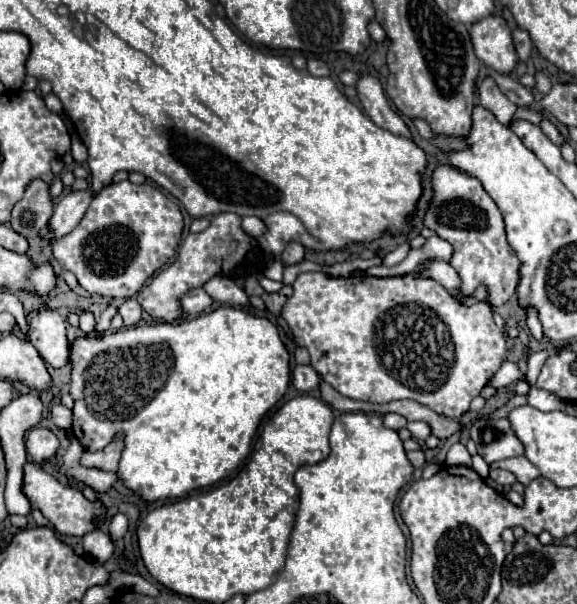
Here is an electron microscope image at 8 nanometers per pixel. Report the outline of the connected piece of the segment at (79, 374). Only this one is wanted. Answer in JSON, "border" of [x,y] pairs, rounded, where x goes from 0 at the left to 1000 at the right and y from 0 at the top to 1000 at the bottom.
{"border":[[[381,507],[312,536],[263,533],[211,543],[205,550],[163,550],[135,556],[125,570],[107,553],[114,553],[114,526],[97,513],[80,510],[55,523],[52,566],[80,603],[87,603],[87,589],[97,589],[97,570],[118,570],[118,599],[125,603],[121,652],[128,659],[128,722],[147,745],[165,748],[194,728],[187,712],[208,712],[215,719],[215,745],[205,791],[232,815],[243,815],[256,831],[315,825],[329,811],[357,808],[392,791],[430,755],[451,695],[478,672],[503,636],[503,586],[482,543],[464,526],[406,507]]]}

